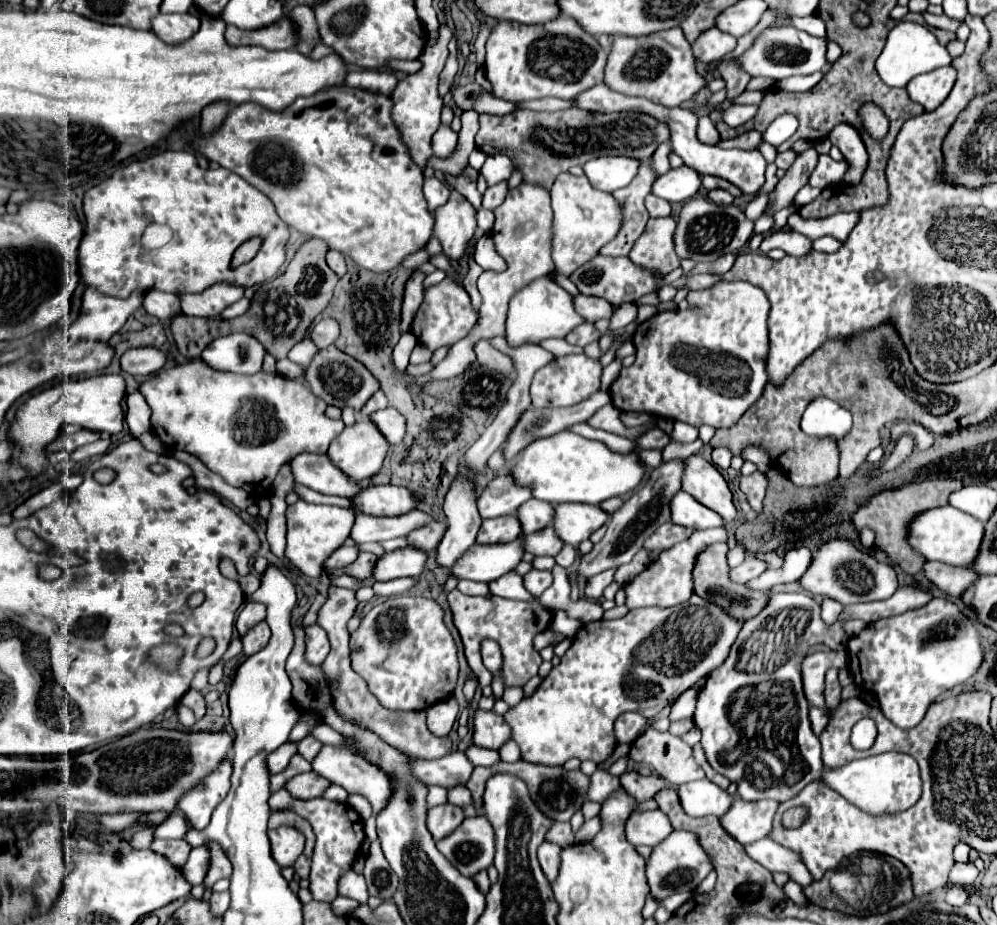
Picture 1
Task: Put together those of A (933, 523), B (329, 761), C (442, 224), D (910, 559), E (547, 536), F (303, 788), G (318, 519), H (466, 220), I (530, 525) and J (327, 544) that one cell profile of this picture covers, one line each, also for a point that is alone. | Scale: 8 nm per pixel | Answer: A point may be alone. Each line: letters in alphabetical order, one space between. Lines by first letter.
A
B
C H
D
E
F
G J
I

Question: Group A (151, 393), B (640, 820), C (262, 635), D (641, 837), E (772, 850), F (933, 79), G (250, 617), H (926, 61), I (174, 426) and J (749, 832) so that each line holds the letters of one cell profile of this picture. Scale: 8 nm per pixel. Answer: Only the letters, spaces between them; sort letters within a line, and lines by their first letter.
A I
B D
C
E
F
G
H
J

